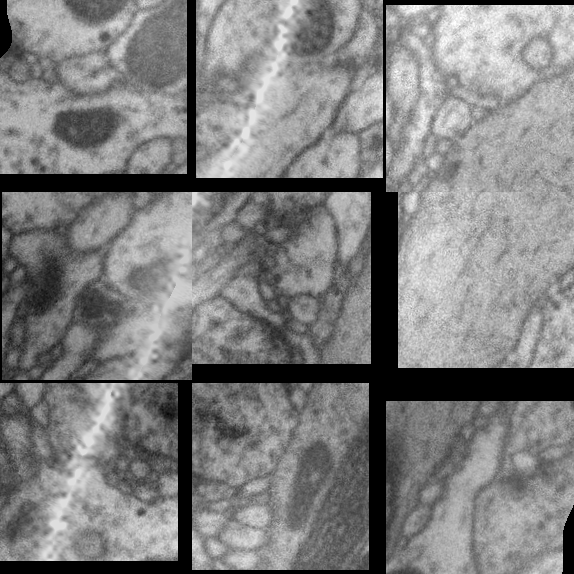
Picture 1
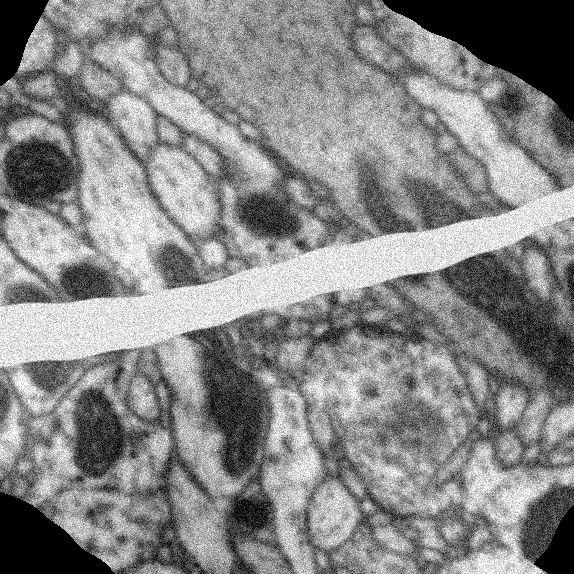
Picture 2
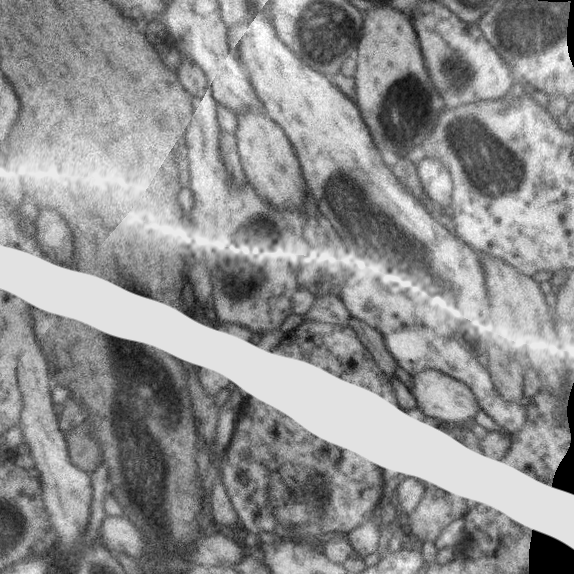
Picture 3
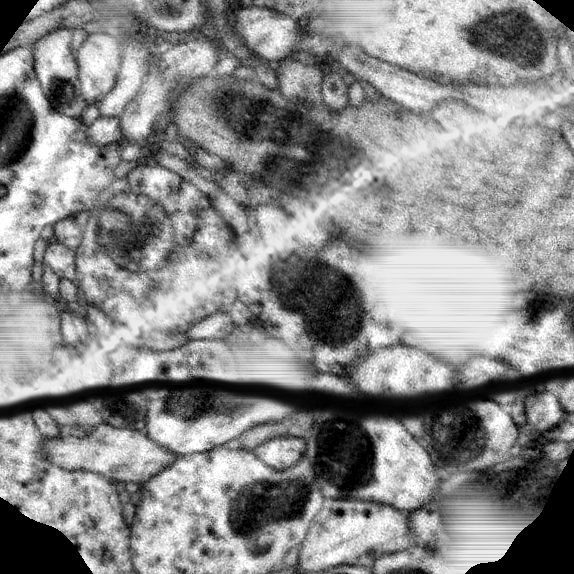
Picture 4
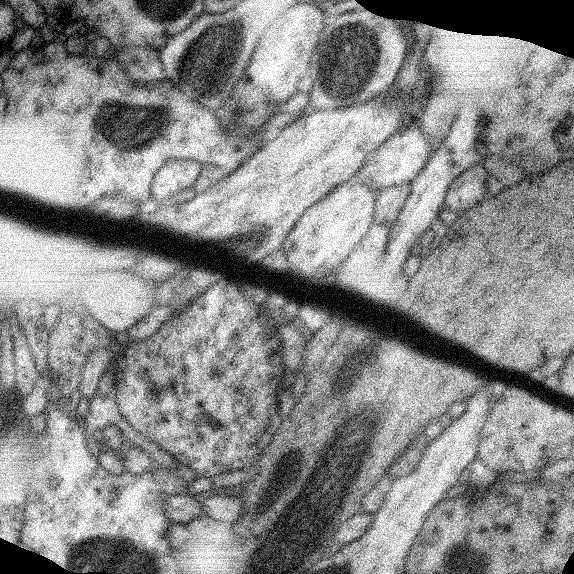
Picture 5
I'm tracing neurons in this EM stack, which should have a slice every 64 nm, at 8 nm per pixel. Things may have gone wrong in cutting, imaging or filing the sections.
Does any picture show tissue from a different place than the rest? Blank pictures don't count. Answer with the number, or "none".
none

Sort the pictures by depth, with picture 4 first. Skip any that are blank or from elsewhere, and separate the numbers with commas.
4, 3, 2, 5, 1

